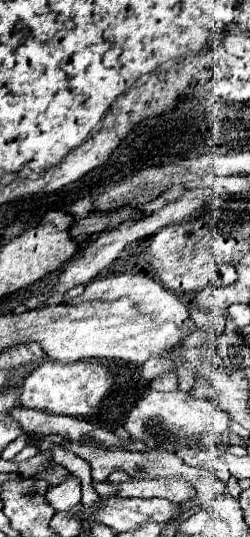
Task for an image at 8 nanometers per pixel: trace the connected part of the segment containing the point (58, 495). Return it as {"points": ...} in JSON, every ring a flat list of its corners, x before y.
{"points":[[71,476,63,484,49,488,45,498,55,512,69,510,81,502,81,480,77,476]]}

